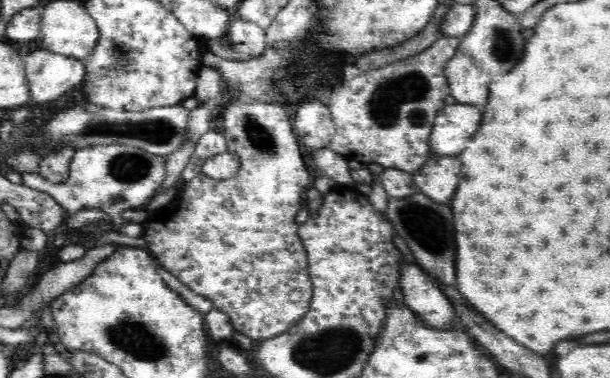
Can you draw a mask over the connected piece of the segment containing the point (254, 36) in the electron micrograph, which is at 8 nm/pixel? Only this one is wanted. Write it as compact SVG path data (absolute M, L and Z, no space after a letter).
M232 16L225 38L234 51L252 56L253 61L260 58L266 50L266 33L257 24Z

